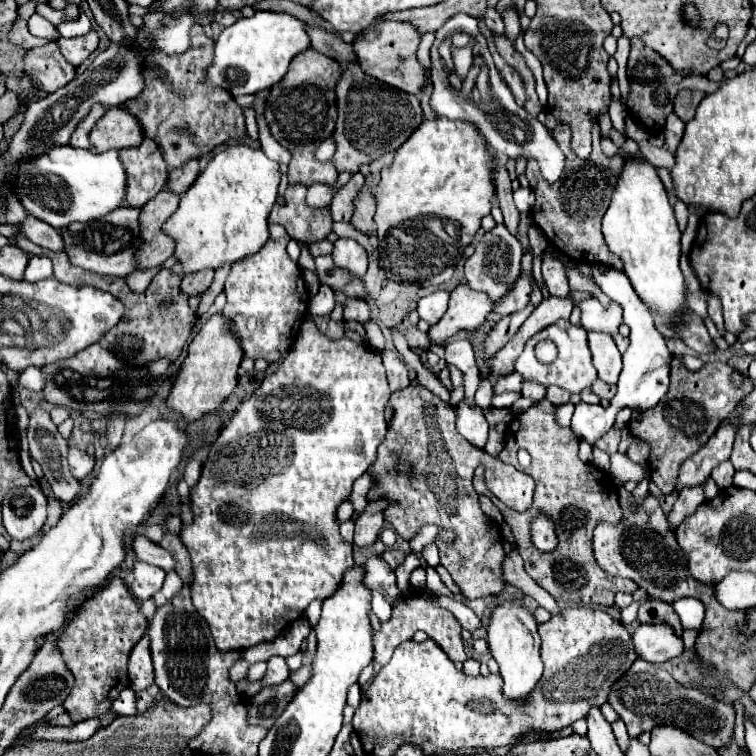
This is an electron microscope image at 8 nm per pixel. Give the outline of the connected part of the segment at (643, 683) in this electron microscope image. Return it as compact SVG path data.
M636 660L632 668L614 684L610 692L610 706L620 714L624 720L630 738L640 736L642 732L652 732L658 726L676 726L696 740L720 750L730 744L734 736L734 718L736 710L732 704L716 700L710 694L704 694L696 688L688 688L678 684L670 672L660 670L658 666Z

